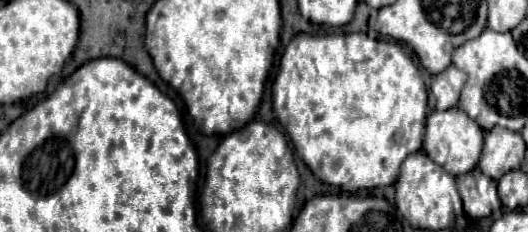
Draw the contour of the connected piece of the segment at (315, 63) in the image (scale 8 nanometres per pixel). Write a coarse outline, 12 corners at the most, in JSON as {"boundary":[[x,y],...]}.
{"boundary":[[299,33],[273,111],[317,179],[395,183],[427,89],[397,41]]}

